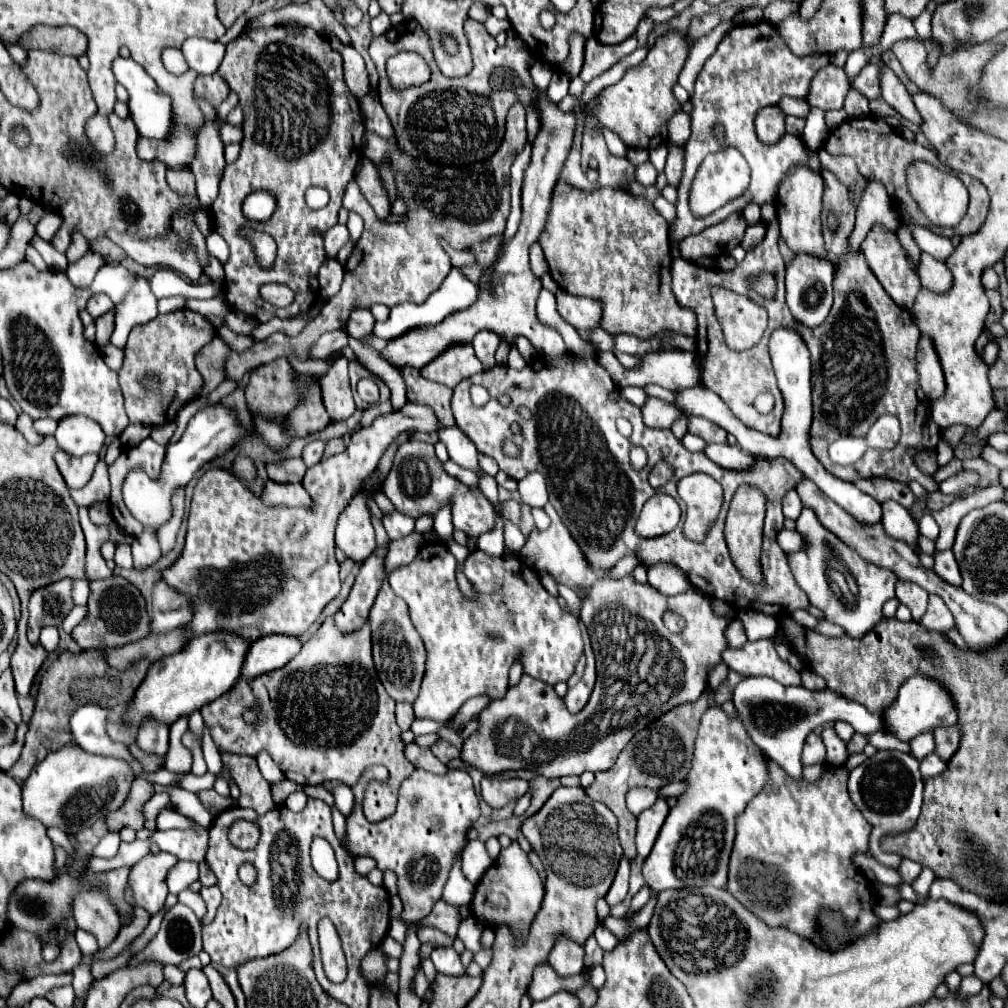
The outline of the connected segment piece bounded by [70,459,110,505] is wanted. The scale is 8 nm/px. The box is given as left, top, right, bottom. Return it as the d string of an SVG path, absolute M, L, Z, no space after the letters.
M100 459L100 463L94 469L94 475L90 483L84 489L72 489L72 499L78 505L90 505L96 501L108 501L110 495L110 481L108 481L108 465Z

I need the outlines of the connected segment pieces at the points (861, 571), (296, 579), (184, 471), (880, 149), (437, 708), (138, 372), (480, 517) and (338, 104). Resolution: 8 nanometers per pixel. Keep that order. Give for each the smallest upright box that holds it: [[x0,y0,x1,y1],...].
[[788,509,896,637],[162,403,438,647],[124,405,244,569],[824,117,942,225],[390,543,584,723],[118,309,216,427],[382,441,496,537],[212,27,364,319]]

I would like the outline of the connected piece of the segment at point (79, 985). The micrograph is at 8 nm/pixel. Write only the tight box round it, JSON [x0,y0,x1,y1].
[72,955,92,995]

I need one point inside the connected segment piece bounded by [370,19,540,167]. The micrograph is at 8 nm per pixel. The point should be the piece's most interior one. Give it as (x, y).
(460, 121)

